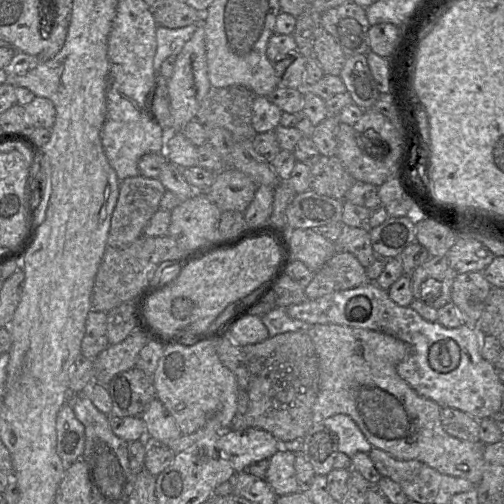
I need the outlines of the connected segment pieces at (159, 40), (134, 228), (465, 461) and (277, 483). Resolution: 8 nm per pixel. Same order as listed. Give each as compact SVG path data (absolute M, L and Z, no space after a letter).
M198 23L189 26L170 29L162 26L156 28L156 52L154 55L154 70L158 74L162 63L170 56L176 57L184 45L195 33Z
M139 175L121 180L119 196L111 217L107 246L125 248L141 237L151 217L160 209L159 203L165 191L165 187L158 178Z
M338 324L308 326L319 359L319 393L313 409L313 425L335 414L349 416L374 448L397 460L417 460L441 474L479 484L484 473L484 445L449 435L440 419L441 407L417 394L396 371L396 366L410 353L409 344L383 332Z
M278 450L269 459L265 481L277 497L298 492L295 453L289 450Z

